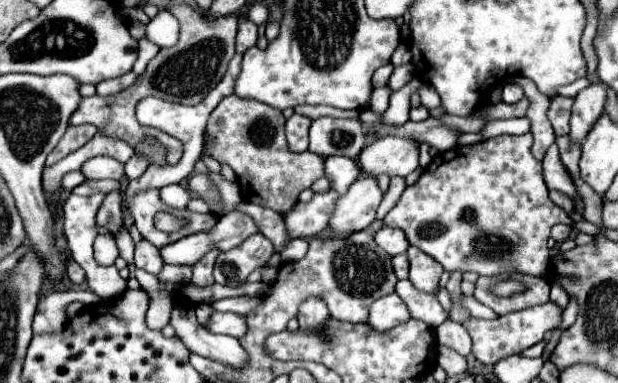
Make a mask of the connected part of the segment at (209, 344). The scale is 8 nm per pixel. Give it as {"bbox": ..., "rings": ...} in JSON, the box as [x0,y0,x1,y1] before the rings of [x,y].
{"bbox":[170,307,248,367],"rings":[[[176,307],[172,311],[170,323],[176,329],[176,335],[186,343],[192,353],[230,367],[244,367],[248,363],[248,355],[242,349],[240,341],[228,335],[214,335],[206,331],[196,321],[192,307]]]}

